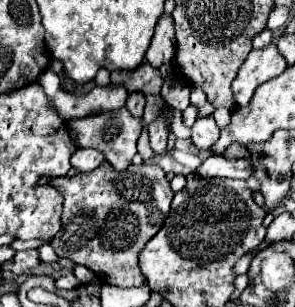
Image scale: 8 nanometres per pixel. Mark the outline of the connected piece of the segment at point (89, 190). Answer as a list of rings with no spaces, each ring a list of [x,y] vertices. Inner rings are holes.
[[[107,161],[93,169],[79,173],[75,177],[53,177],[49,185],[57,187],[63,195],[63,215],[61,215],[61,231],[51,239],[51,245],[59,257],[67,257],[77,265],[85,265],[101,277],[101,281],[117,287],[139,287],[145,283],[145,277],[139,269],[139,253],[149,239],[153,239],[163,227],[169,207],[173,201],[173,191],[169,181],[165,179],[165,171],[153,163],[131,165],[127,171],[117,173]]]

